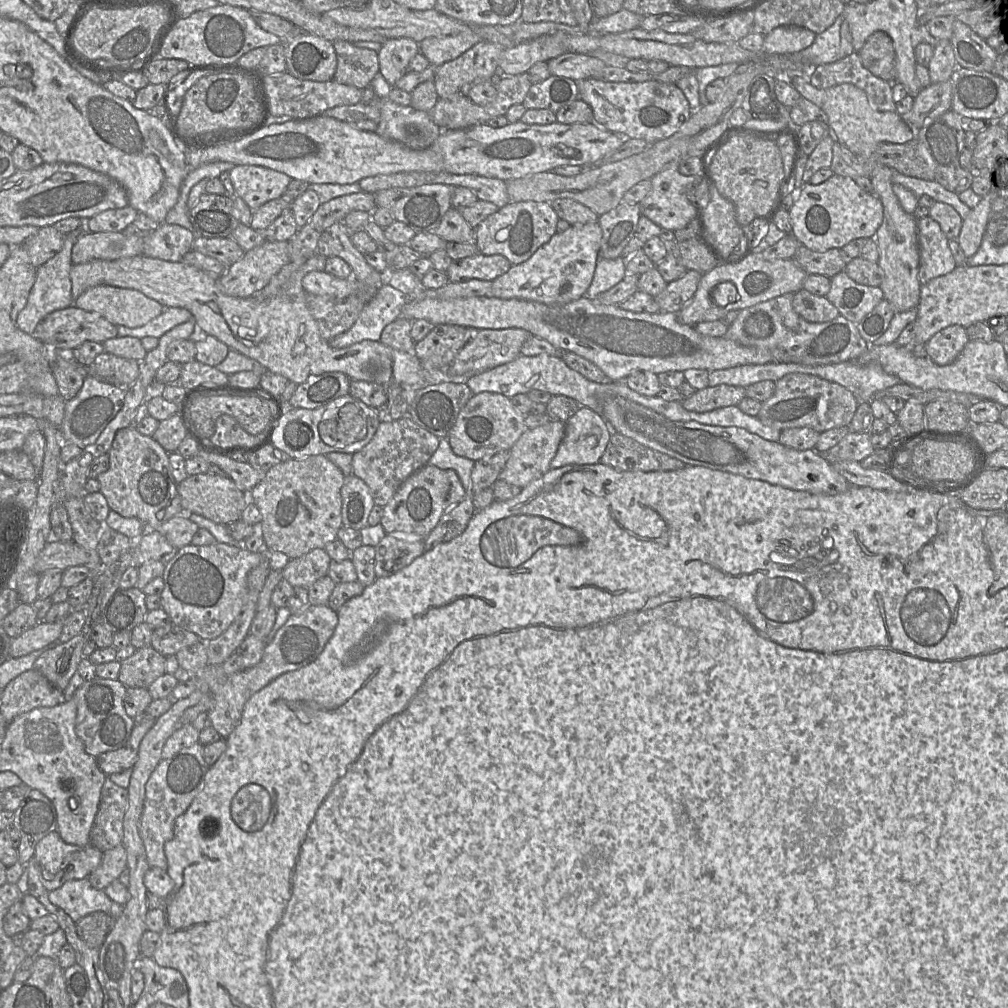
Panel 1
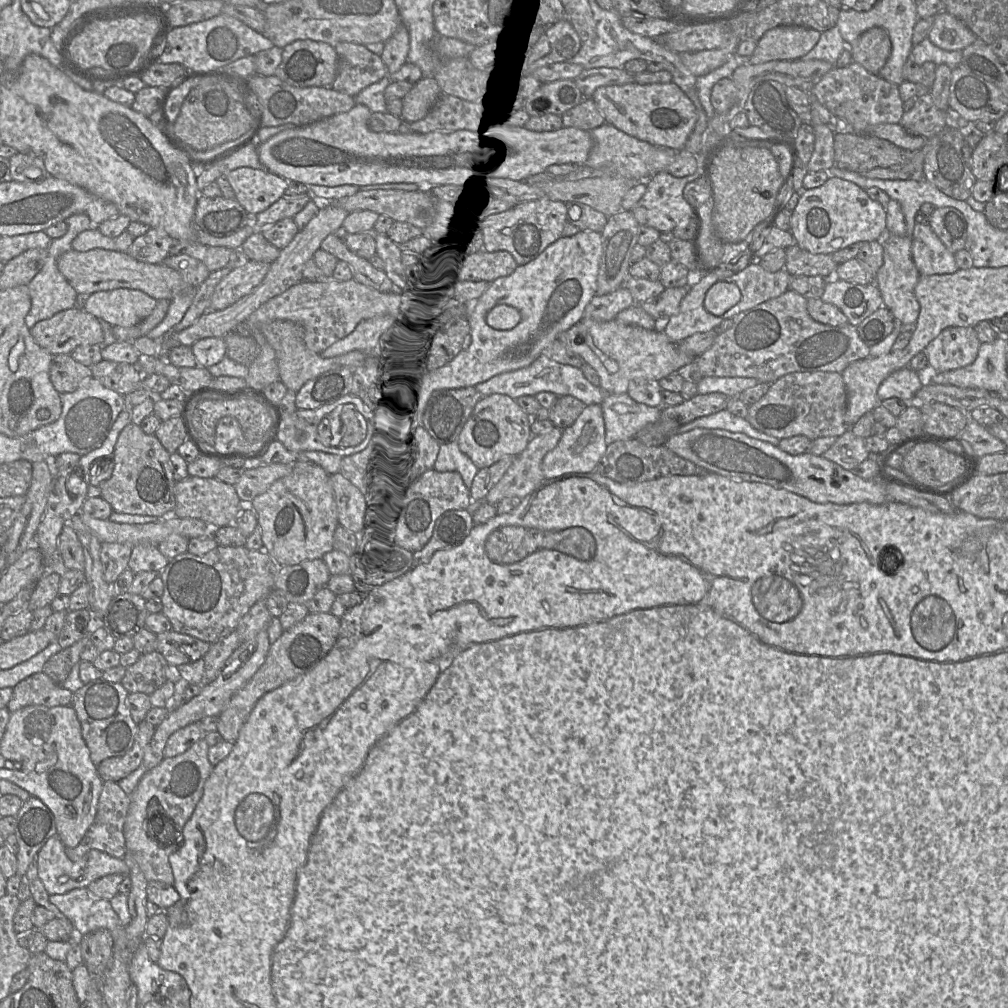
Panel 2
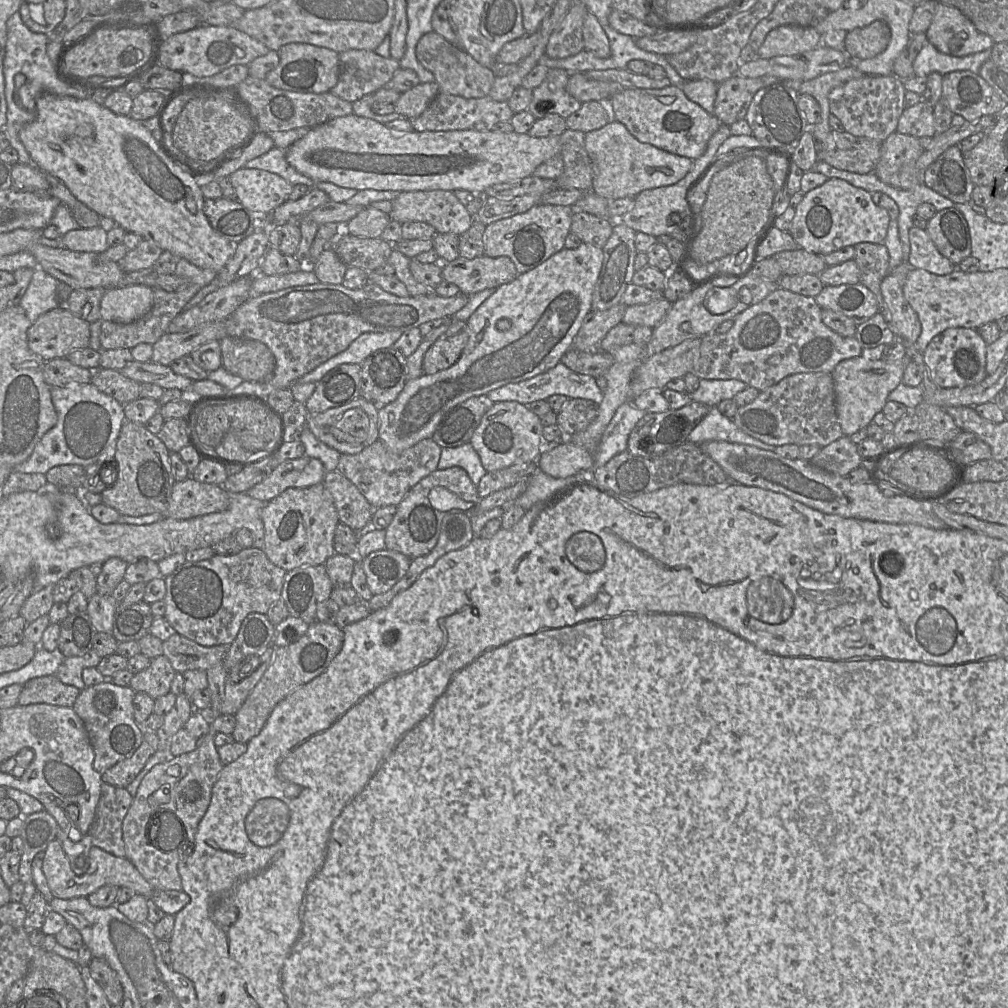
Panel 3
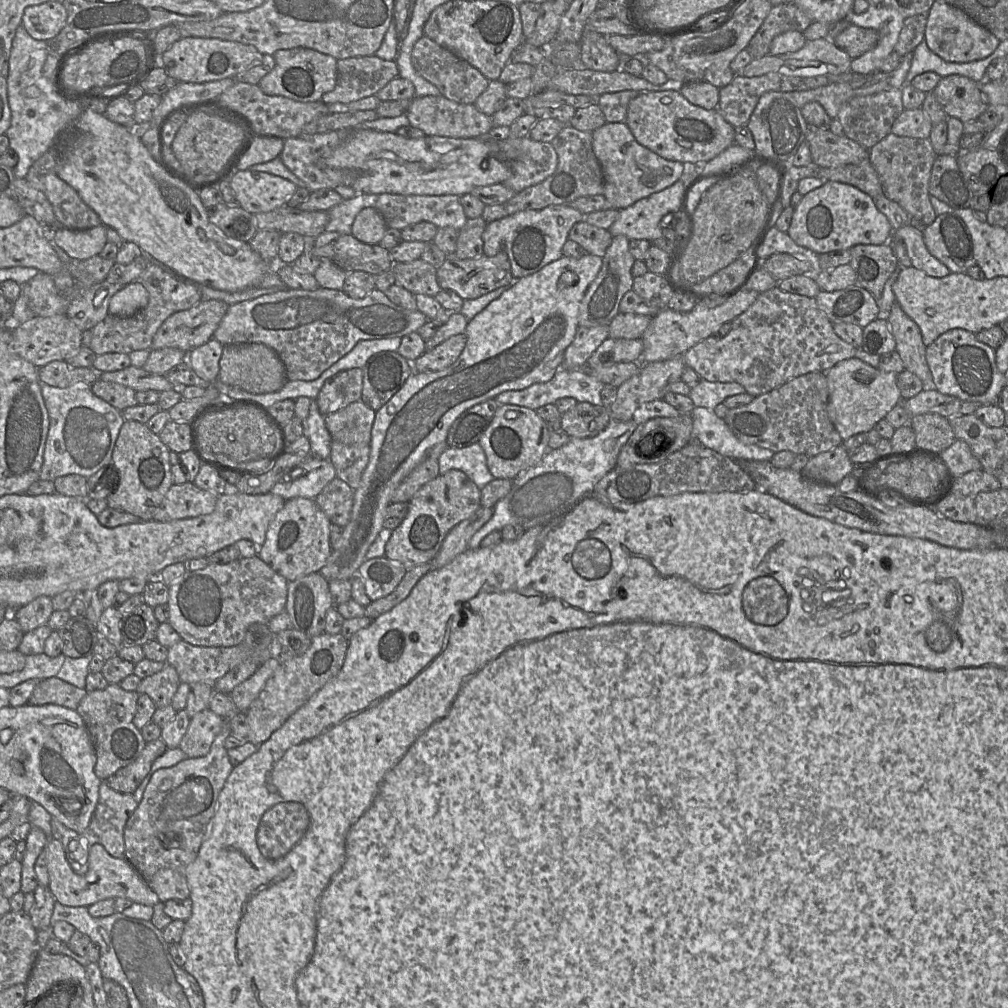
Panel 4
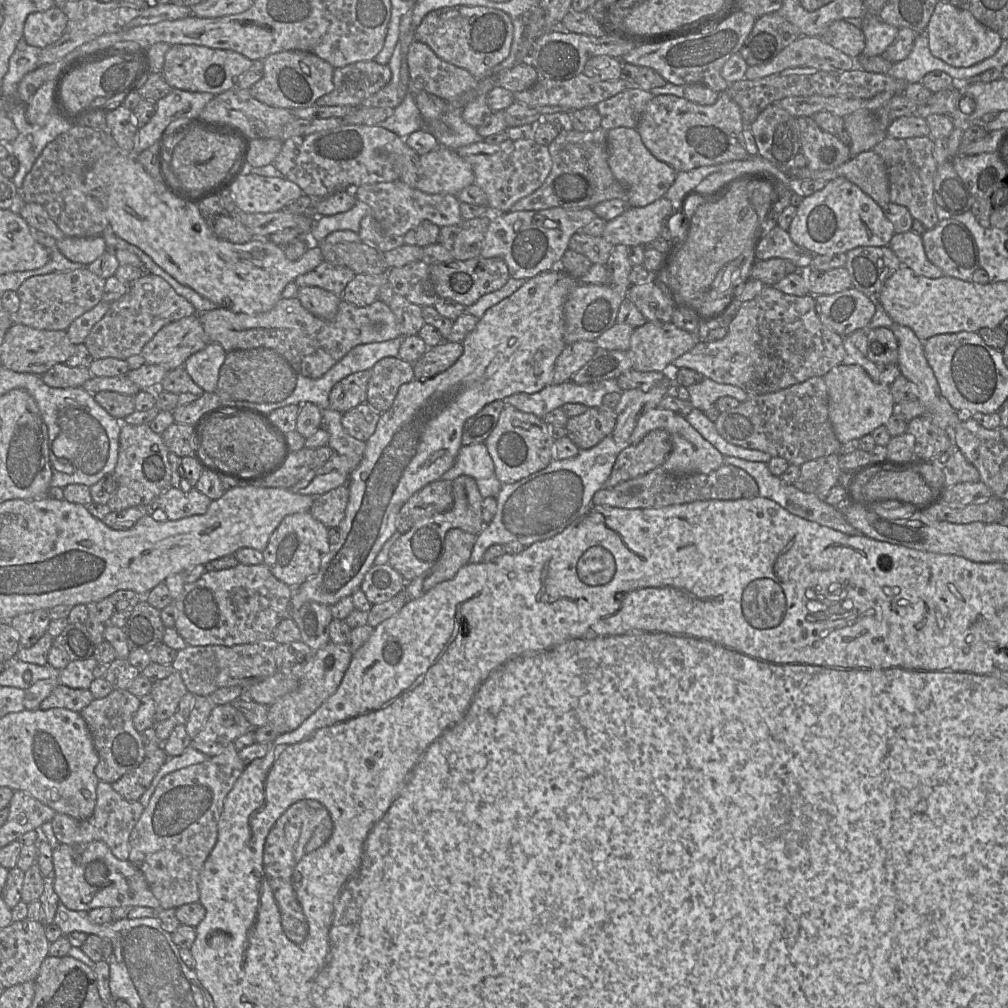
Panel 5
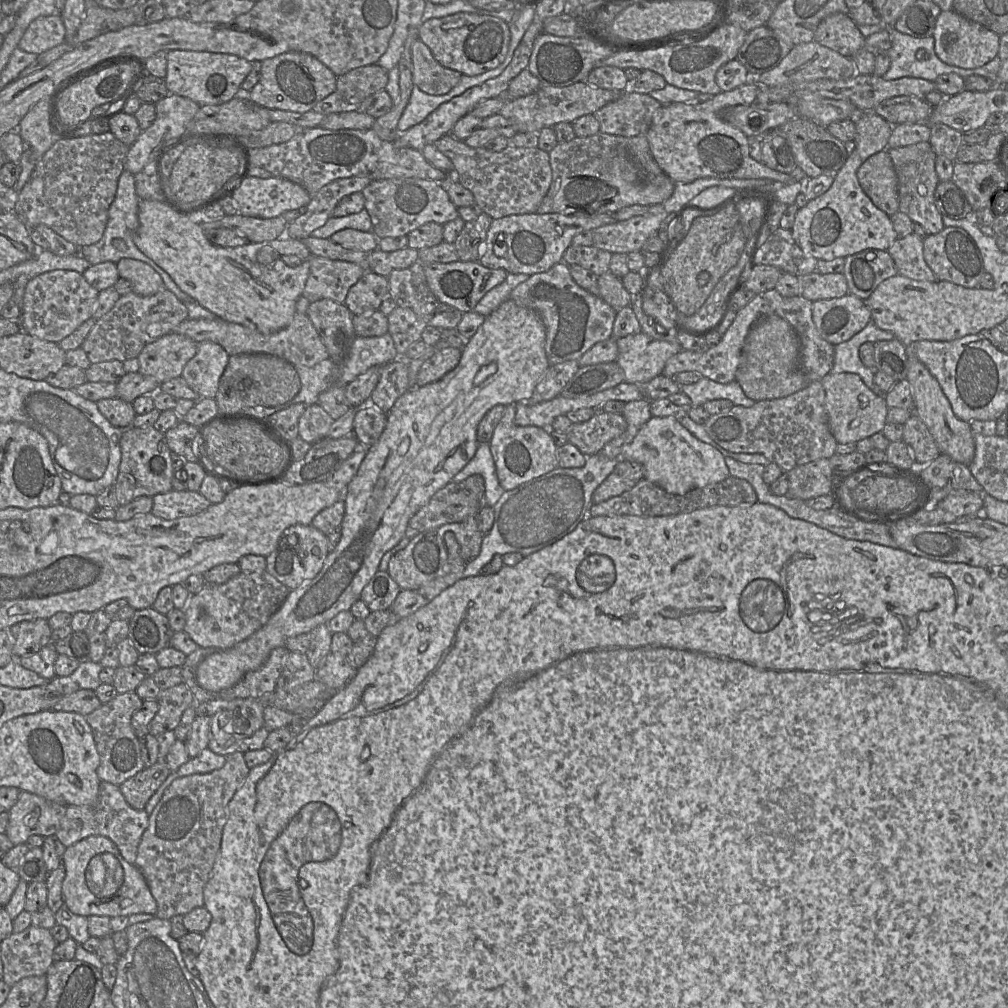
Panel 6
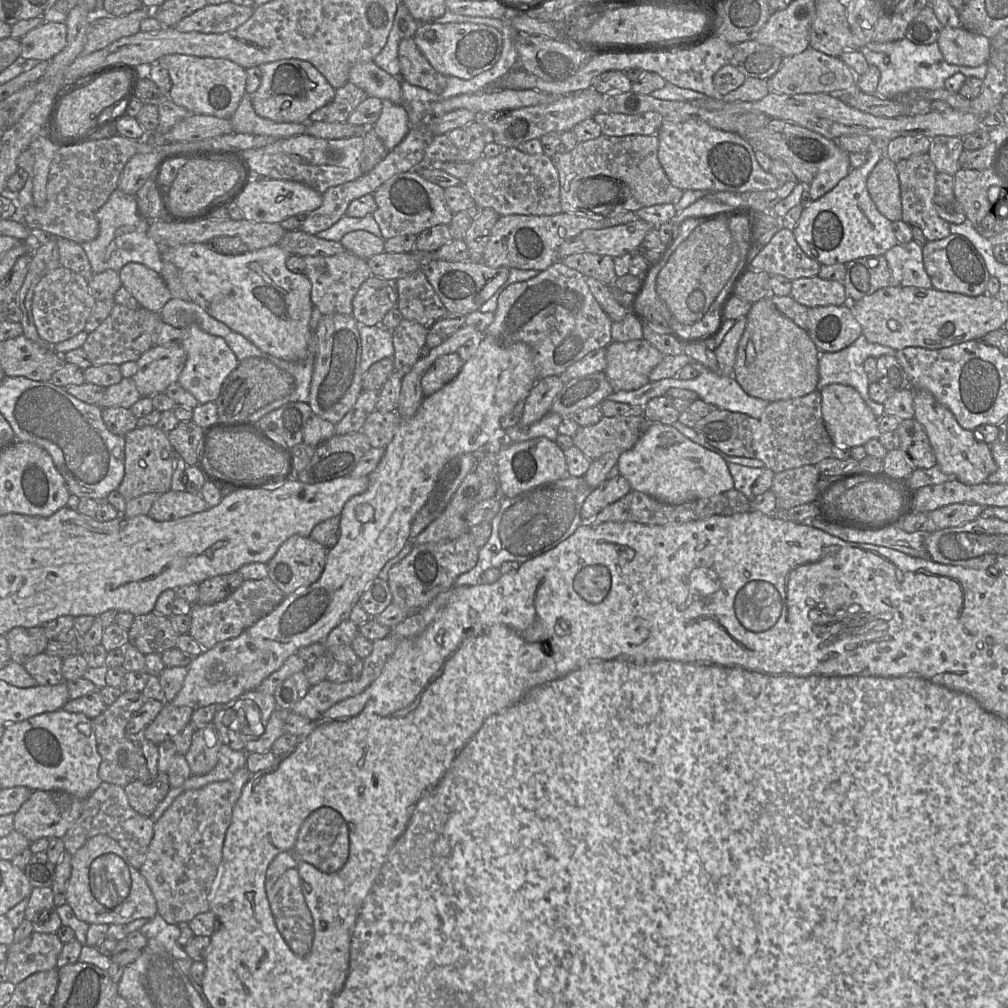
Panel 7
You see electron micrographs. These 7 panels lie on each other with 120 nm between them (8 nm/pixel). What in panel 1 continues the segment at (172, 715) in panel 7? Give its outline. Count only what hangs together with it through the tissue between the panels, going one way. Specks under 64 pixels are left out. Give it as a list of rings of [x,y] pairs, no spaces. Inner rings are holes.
[[[151,645],[138,648],[120,662],[118,680],[127,688],[147,688],[166,673],[166,656]]]

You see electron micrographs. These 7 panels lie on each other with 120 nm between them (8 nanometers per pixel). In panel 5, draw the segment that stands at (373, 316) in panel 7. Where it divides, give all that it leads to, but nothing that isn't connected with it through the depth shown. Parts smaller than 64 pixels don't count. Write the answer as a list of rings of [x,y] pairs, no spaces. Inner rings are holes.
[[[356,274],[346,285],[341,298],[357,307],[368,306],[378,299],[379,289],[385,281],[385,276]]]

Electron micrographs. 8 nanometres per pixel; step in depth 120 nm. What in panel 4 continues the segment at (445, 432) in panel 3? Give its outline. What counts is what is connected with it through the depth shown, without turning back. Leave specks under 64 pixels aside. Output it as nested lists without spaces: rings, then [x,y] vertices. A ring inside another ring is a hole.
[[[489,399],[464,411],[449,428],[448,447],[461,449],[478,443],[500,406],[495,399]]]

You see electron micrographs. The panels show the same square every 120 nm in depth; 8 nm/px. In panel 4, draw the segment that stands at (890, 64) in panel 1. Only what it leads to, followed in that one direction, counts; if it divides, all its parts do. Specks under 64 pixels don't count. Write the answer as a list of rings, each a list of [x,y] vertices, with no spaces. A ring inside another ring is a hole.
[[[850,24],[834,39],[834,44],[856,59],[874,49],[880,40],[880,34],[873,28],[864,28]]]

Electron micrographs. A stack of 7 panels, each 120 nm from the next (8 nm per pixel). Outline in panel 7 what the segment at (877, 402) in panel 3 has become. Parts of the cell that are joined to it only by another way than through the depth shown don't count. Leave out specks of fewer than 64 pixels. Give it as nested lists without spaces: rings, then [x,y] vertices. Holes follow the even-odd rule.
[[[830,384],[821,390],[822,418],[834,446],[852,448],[872,438],[879,438],[878,418],[864,402],[857,390],[842,384]]]

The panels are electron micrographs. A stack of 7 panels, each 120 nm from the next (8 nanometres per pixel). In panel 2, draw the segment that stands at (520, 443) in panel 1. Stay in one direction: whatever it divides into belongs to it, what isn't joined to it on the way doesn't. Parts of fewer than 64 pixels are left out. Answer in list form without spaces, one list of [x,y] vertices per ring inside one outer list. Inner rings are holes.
[[[554,426],[546,434],[533,435],[526,449],[515,457],[507,472],[483,501],[497,504],[506,497],[525,498],[532,493],[544,482],[544,456],[556,447],[562,434],[563,430]]]

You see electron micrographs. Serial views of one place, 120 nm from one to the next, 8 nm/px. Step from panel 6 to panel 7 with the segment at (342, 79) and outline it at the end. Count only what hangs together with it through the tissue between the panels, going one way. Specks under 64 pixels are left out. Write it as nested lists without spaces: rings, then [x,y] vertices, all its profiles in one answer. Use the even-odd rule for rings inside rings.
[[[347,81],[343,86],[335,89],[331,102],[309,115],[308,122],[346,122],[349,115],[367,97],[364,90]]]

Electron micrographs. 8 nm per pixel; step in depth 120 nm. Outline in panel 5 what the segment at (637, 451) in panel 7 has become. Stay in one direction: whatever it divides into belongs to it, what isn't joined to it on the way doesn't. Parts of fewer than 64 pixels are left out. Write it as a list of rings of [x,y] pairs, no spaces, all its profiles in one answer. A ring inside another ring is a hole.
[[[653,408],[644,413],[637,420],[630,437],[630,445],[639,443],[649,432],[655,429],[667,431],[671,437],[672,449],[662,464],[662,468],[673,475],[690,475],[697,473],[710,473],[724,463],[724,456],[710,442],[704,439],[686,420],[684,416],[671,410]]]

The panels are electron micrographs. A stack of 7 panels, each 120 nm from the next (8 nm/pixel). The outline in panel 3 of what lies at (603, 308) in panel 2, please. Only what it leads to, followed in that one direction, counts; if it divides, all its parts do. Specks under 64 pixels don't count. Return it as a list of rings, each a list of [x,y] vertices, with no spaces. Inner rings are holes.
[[[619,303],[607,310],[591,310],[584,318],[574,338],[572,348],[583,352],[598,353],[602,339],[622,321],[626,306]]]

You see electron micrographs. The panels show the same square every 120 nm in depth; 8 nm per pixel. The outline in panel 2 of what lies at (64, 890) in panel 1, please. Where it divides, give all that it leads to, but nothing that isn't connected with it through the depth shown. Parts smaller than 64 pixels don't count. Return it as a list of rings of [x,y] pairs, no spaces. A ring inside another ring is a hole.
[[[76,888],[65,894],[49,895],[55,905],[72,923],[76,936],[83,936],[97,929],[108,930],[113,939],[124,930],[111,903],[93,895],[86,888]]]

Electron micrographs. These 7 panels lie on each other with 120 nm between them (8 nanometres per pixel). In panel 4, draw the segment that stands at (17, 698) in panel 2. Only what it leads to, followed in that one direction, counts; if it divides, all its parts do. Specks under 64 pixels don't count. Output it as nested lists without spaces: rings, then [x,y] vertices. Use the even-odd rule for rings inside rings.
[[[54,676],[37,683],[28,704],[35,706],[54,704],[76,710],[86,694],[85,688],[78,688]]]

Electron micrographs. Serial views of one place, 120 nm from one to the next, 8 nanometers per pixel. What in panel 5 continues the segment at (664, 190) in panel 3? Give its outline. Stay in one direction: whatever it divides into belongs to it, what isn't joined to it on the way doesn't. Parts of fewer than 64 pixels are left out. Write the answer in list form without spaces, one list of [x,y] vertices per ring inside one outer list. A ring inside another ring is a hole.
[[[662,197],[643,207],[629,207],[618,217],[606,221],[602,237],[613,246],[647,245],[660,236],[662,224],[673,214],[674,206],[666,197]]]

